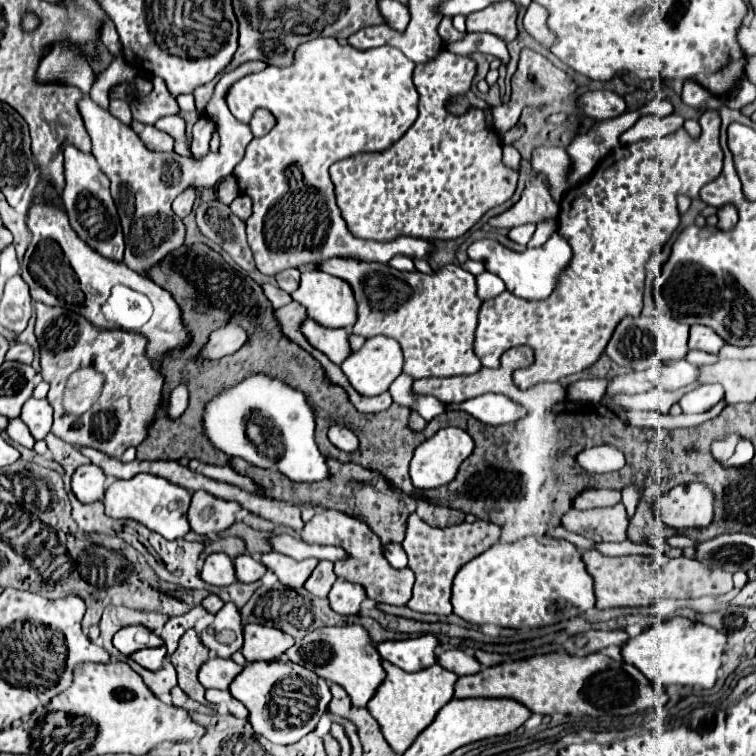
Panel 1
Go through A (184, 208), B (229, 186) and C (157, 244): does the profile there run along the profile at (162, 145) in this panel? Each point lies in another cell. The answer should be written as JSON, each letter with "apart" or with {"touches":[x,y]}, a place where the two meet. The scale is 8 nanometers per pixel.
{"A":"apart","B":"apart","C":{"touches":[145,145]}}

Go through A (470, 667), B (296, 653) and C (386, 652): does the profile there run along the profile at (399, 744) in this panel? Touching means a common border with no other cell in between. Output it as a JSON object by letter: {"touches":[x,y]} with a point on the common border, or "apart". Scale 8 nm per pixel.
{"A":{"touches":[447,669]},"B":{"touches":[380,683]},"C":{"touches":[404,669]}}

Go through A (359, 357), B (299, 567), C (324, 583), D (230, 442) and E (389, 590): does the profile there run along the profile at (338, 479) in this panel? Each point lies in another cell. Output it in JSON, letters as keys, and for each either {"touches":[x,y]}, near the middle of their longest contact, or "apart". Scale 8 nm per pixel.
{"A":"apart","B":"apart","C":"apart","D":{"touches":[288,477]},"E":{"touches":[354,517]}}

